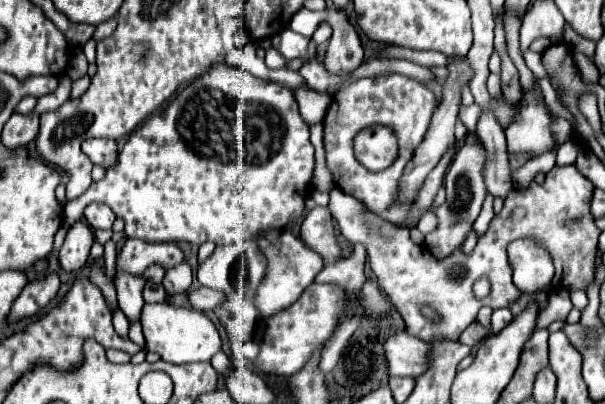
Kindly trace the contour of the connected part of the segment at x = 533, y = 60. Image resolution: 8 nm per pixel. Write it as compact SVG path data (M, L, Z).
M526 50L526 52L524 52L524 60L526 60L526 66L528 66L538 78L548 78L548 80L552 80L550 74L546 72L544 64L542 64L542 54L540 54L540 52Z

